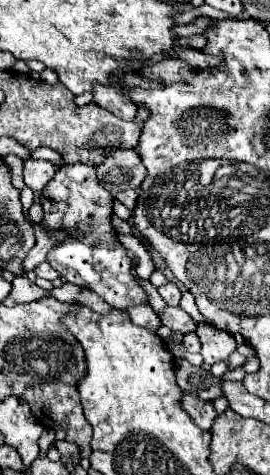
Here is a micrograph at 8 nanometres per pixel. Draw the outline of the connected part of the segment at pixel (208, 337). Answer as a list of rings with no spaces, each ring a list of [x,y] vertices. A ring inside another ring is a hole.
[[[210,322],[198,324],[196,336],[200,338],[200,344],[202,344],[200,354],[206,364],[214,364],[218,360],[228,360],[228,356],[236,350],[236,340],[232,338],[232,334],[216,328]]]

